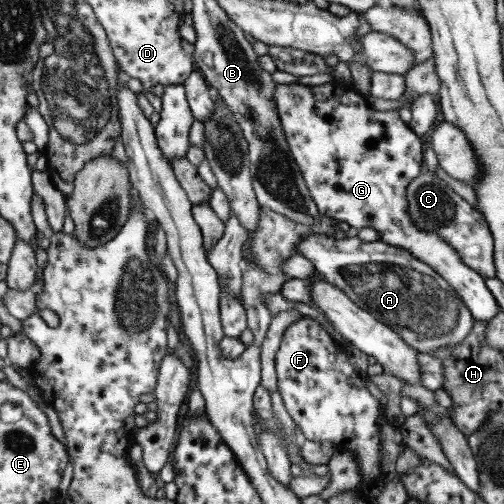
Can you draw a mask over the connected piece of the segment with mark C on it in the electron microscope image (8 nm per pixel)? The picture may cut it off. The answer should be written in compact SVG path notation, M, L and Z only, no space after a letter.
M419 173L405 187L407 214L419 231L439 236L456 254L463 265L484 280L495 277L492 258L492 237L485 219L469 202L455 194L449 185L433 173Z

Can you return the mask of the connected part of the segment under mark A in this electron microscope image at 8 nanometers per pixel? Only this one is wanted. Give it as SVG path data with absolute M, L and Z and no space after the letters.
M308 235L299 242L298 254L311 262L320 280L339 288L417 353L455 346L473 328L474 320L457 292L407 250L381 241L362 242L358 236L334 240L326 235Z

